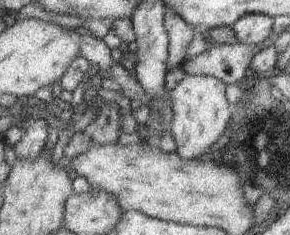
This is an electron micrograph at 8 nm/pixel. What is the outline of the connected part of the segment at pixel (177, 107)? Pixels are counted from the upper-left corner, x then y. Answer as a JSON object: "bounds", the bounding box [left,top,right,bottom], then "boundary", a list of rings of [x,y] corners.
{"bounds":[170,75,231,159],"boundary":[[[189,75],[171,92],[172,117],[170,129],[176,152],[184,159],[205,159],[214,156],[211,146],[230,126],[231,106],[225,97],[226,84],[209,75]]]}

